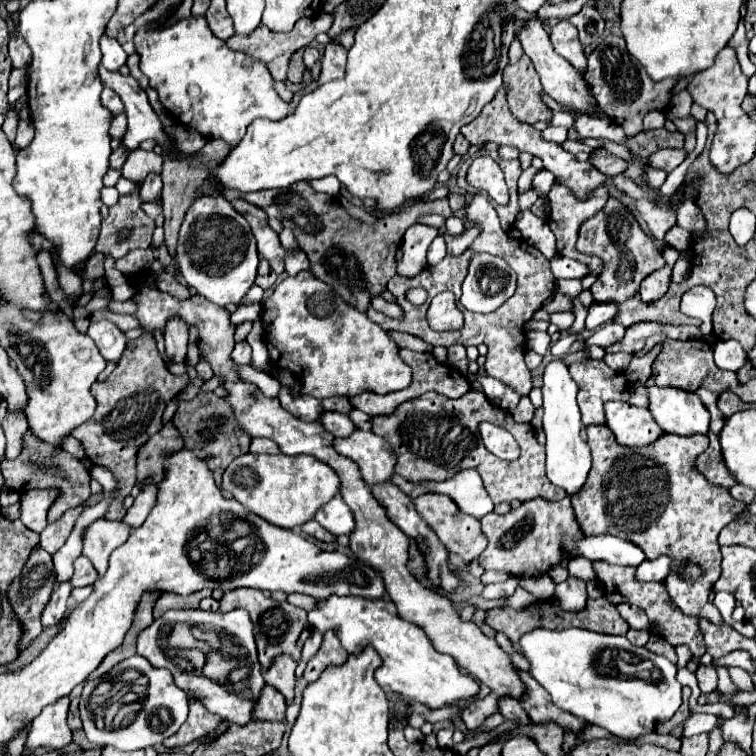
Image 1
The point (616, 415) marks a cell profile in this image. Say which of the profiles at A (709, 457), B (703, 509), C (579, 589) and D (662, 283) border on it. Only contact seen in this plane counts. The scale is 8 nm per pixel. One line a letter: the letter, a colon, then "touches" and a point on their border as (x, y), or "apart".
A: apart
B: touches (630, 446)
C: apart
D: apart

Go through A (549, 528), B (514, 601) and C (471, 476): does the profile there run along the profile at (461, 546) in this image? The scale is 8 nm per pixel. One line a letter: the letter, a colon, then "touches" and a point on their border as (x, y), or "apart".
A: touches (485, 537)
B: apart
C: touches (456, 504)

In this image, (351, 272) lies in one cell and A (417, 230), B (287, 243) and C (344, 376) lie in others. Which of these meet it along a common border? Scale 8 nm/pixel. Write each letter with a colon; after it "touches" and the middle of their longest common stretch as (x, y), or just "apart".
A: touches (405, 232)
B: touches (294, 236)
C: touches (336, 293)

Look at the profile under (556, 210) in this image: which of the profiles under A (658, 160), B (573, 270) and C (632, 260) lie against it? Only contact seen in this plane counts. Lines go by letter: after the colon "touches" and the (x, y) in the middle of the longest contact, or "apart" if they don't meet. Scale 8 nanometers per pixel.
A: apart
B: touches (576, 259)
C: touches (578, 237)

